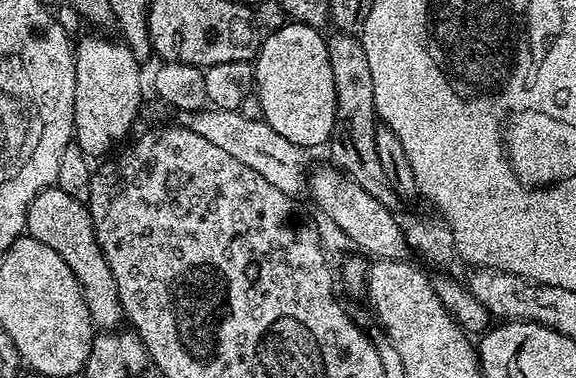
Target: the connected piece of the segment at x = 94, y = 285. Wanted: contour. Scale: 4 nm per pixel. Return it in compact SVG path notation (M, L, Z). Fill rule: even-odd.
M58 186L46 188L44 192L37 194L27 207L25 232L37 242L45 242L49 250L57 250L65 266L73 270L85 302L89 306L91 323L96 329L115 330L124 323L123 307L117 294L117 282L113 278L113 270L109 270L109 262L105 262L105 254L97 242L91 214L84 201L65 194L65 190Z

